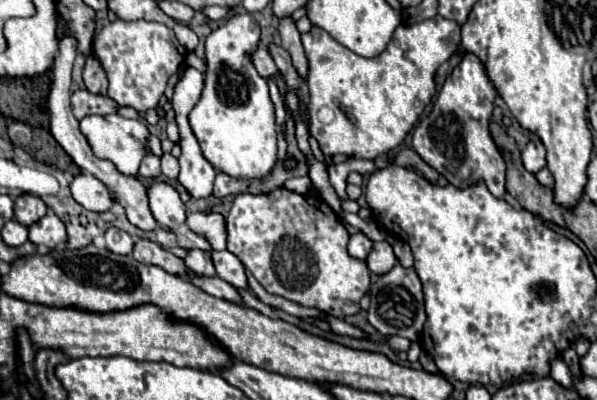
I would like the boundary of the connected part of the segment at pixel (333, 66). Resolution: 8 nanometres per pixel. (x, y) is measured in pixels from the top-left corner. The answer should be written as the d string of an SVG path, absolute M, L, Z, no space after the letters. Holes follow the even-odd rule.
M434 16L430 20L422 20L418 24L406 26L400 24L388 44L388 48L376 58L362 58L348 48L342 48L328 32L312 26L308 34L302 34L302 44L310 62L310 72L306 78L310 96L308 96L308 114L310 114L310 134L318 140L322 152L326 156L346 154L350 158L366 158L376 160L384 156L390 148L398 148L406 134L412 130L416 120L420 118L424 106L432 100L436 90L434 74L442 62L446 62L456 46L460 44L460 26L442 16ZM322 108L330 108L334 112L332 122L322 122L318 112Z

